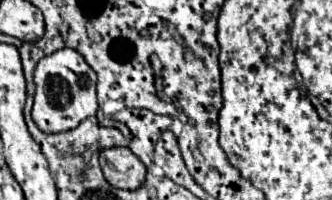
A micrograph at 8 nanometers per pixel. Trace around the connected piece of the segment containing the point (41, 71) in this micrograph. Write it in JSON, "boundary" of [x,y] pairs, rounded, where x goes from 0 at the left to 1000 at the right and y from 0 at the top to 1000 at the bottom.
{"boundary":[[[187,240],[127,290],[102,350],[102,530],[96,600],[139,670],[175,670],[229,640],[247,600],[271,590],[295,550],[289,510],[289,360],[259,320],[253,280],[217,240]]]}

